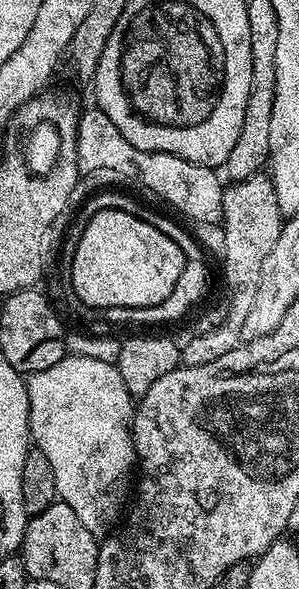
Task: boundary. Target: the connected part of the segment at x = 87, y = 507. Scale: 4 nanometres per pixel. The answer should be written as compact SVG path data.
M67 354L60 362L56 362L56 366L29 373L24 384L24 394L30 407L32 444L41 450L44 458L48 458L48 463L52 465L58 500L72 506L72 511L78 515L80 522L84 522L85 528L92 530L94 536L105 538L111 535L127 507L128 497L132 492L130 471L135 471L136 468L132 431L136 404L124 386L124 378L120 378L114 364L100 362L100 358Z

